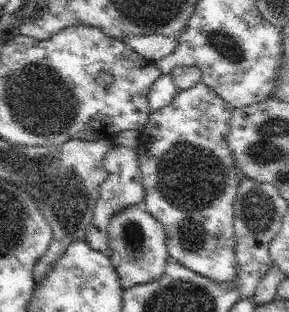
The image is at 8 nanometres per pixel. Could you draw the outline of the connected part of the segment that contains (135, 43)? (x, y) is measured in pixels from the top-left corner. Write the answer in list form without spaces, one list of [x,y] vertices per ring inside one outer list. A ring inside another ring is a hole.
[[[128,35],[128,37],[122,37],[121,41],[128,43],[128,47],[132,47],[138,55],[152,62],[160,61],[162,57],[178,49],[177,39],[166,35]]]

